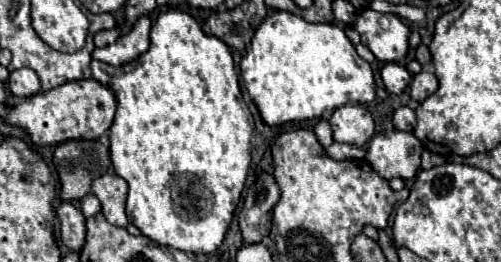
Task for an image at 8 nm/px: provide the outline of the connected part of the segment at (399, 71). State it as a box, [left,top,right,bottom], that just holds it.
[381,62,411,94]

